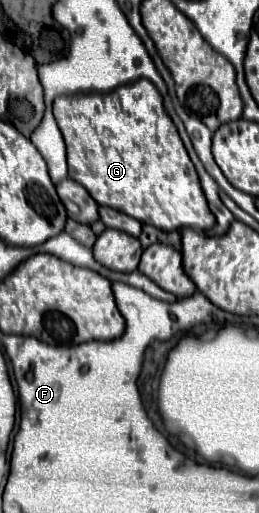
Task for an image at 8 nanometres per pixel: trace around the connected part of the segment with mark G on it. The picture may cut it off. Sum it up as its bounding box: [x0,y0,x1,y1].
[54,78,216,230]

